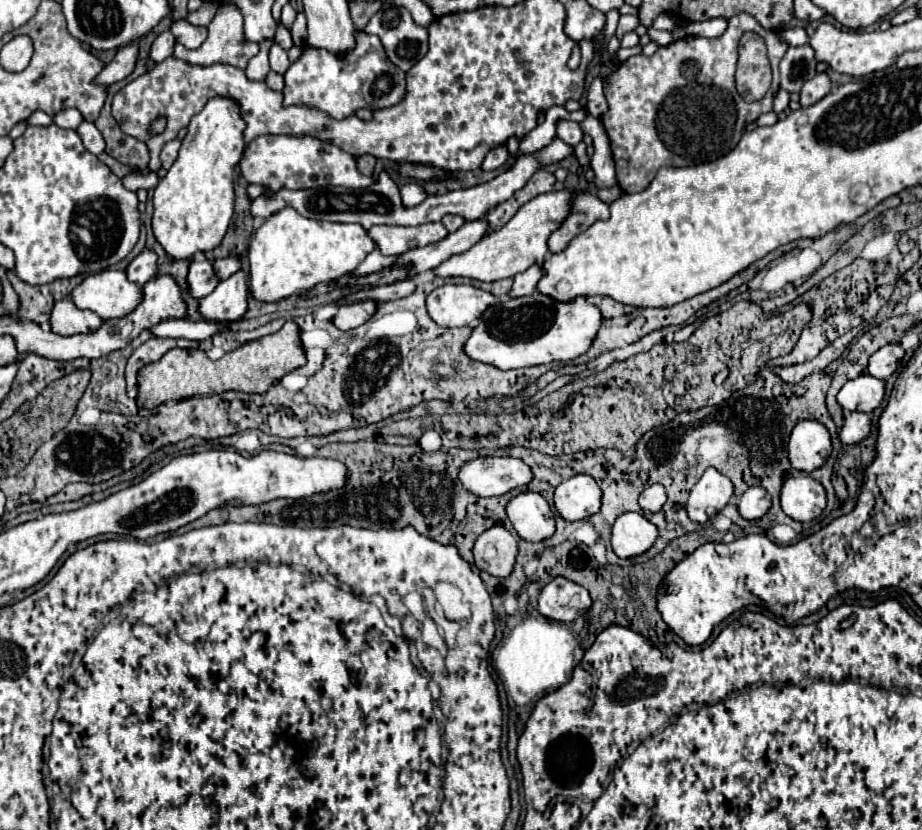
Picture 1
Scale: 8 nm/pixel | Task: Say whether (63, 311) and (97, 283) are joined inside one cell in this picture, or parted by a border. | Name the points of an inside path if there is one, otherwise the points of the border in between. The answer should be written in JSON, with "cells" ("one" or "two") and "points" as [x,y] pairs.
{"cells":"two","points":[[71,297],[74,304],[80,310],[92,310],[92,312],[98,314],[105,321]]}

